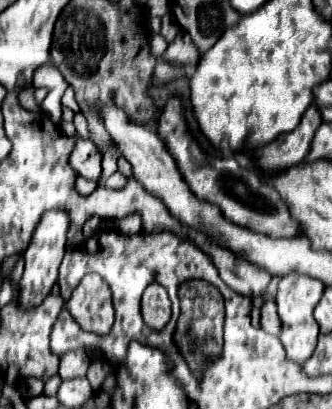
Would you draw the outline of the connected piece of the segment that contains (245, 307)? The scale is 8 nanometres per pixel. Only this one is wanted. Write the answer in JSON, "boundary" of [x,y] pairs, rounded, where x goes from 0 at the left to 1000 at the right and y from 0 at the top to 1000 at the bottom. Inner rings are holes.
{"boundary":[[[319,560],[301,565],[295,575],[271,579],[247,604],[223,609],[217,619],[193,623],[193,638],[181,648],[181,672],[175,672],[175,697],[181,697],[181,721],[193,731],[211,731],[217,707],[235,697],[235,687],[259,672],[259,667],[295,667],[337,707],[337,741],[343,741],[343,760],[349,760],[349,785],[343,800],[331,809],[331,819],[307,824],[271,809],[247,809],[241,795],[211,775],[205,756],[193,751],[157,800],[151,814],[151,853],[187,873],[205,858],[229,858],[229,853],[295,853],[319,878],[337,873],[355,888],[367,888],[367,878],[380,878],[386,863],[386,844],[392,834],[422,834],[422,839],[452,839],[458,848],[476,848],[500,878],[512,883],[512,907],[524,912],[524,922],[536,927],[536,936],[560,946],[584,932],[584,922],[566,907],[560,883],[542,873],[524,834],[518,834],[518,814],[530,804],[530,780],[542,765],[542,746],[536,746],[536,697],[560,682],[614,682],[627,692],[639,692],[645,702],[663,707],[663,716],[681,731],[681,795],[675,795],[675,829],[681,834],[717,834],[717,829],[741,829],[741,819],[777,819],[777,809],[753,795],[753,760],[759,760],[759,731],[717,721],[711,711],[699,711],[657,672],[657,658],[645,658],[645,643],[633,638],[633,623],[620,623],[614,614],[596,614],[596,604],[584,604],[584,594],[548,594],[548,584],[524,584],[524,575],[440,575],[440,565],[404,570],[404,575],[373,575],[349,560]],[[476,687],[500,711],[506,726],[518,736],[518,775],[506,785],[506,795],[488,809],[452,809],[452,800],[434,790],[428,780],[422,736],[434,707]]]}

